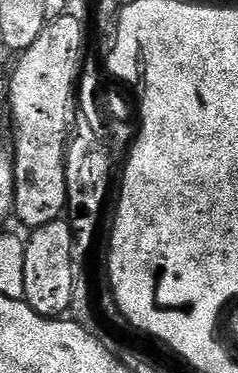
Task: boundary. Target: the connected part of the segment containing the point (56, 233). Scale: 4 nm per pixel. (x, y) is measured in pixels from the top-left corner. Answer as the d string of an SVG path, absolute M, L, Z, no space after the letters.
M65 220L43 224L25 238L27 261L23 267L24 302L39 316L57 320L69 313L73 292L72 260L75 257L73 245L75 245L73 229Z

